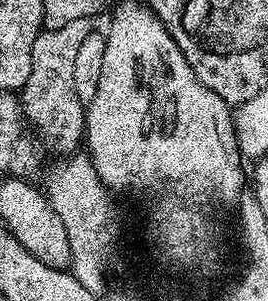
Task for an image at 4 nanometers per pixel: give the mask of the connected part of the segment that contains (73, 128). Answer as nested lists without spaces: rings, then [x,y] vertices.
[[[84,18],[83,20],[70,20],[68,24],[63,24],[63,28],[42,29],[31,48],[31,76],[27,76],[27,84],[19,91],[21,110],[25,113],[28,125],[40,135],[43,142],[43,137],[45,137],[44,145],[46,147],[49,145],[51,149],[58,150],[61,156],[74,153],[82,145],[85,137],[87,106],[86,103],[79,100],[79,95],[75,93],[75,55],[79,52],[79,44],[83,44],[83,40],[91,32],[89,25],[91,25],[90,19]]]

